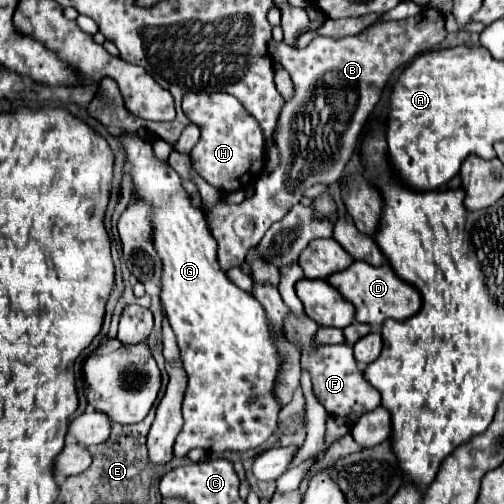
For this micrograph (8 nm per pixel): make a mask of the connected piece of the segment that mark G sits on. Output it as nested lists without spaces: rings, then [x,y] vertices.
[[[136,134],[122,138],[128,160],[132,162],[132,180],[136,196],[154,204],[154,246],[162,258],[162,304],[168,314],[170,326],[176,334],[180,348],[180,360],[188,374],[188,390],[182,404],[184,428],[176,438],[174,456],[186,456],[192,448],[204,448],[206,452],[244,452],[264,444],[278,426],[278,414],[282,406],[274,398],[274,386],[278,384],[282,356],[272,336],[272,324],[262,304],[246,290],[238,288],[226,272],[220,270],[216,258],[216,240],[206,226],[206,218],[200,208],[194,208],[186,190],[180,184],[180,176],[166,162],[156,160],[152,146]]]

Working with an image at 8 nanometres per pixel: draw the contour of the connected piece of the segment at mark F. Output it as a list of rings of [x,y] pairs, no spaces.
[[[288,312],[284,320],[284,332],[290,334],[290,342],[300,346],[300,364],[310,372],[314,396],[326,408],[326,412],[332,416],[352,416],[356,420],[362,414],[374,410],[380,404],[380,394],[370,384],[366,384],[362,370],[352,356],[352,346],[314,346],[314,336],[302,336],[302,328],[318,328],[318,324],[314,324],[314,320],[308,316],[294,316],[294,312]]]

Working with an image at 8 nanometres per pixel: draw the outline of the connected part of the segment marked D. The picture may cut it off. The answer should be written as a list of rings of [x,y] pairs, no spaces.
[[[356,260],[346,270],[330,274],[328,284],[332,284],[344,296],[344,300],[348,300],[356,308],[356,320],[370,326],[380,326],[386,318],[406,320],[414,316],[422,304],[418,290],[414,290],[414,286],[410,286],[408,282],[400,280],[390,268],[390,264],[370,266],[364,260]]]

